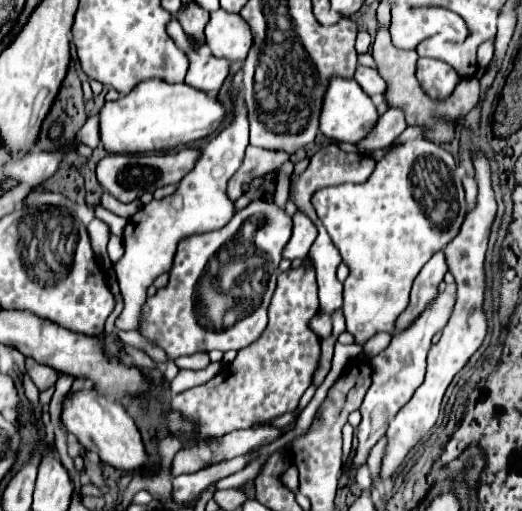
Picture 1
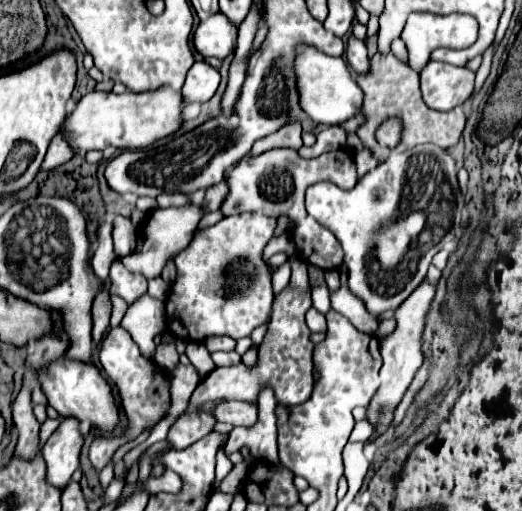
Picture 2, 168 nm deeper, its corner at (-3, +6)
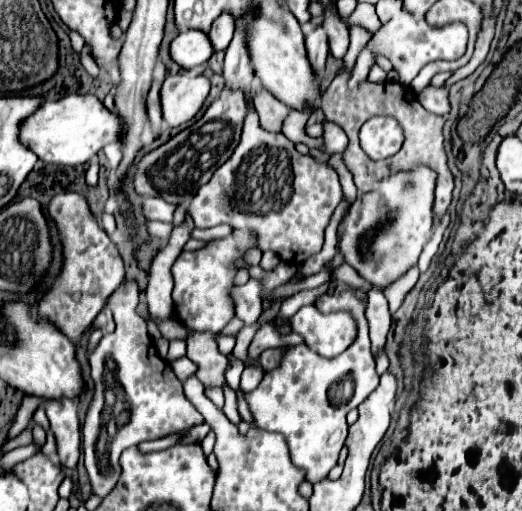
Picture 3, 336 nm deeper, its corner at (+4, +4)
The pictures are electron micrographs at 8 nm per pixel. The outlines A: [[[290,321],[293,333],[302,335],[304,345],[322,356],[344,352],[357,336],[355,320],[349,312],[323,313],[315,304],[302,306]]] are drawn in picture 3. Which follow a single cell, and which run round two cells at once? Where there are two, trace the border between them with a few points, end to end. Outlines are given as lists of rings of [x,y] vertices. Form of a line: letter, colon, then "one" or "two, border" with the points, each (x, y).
A: one

